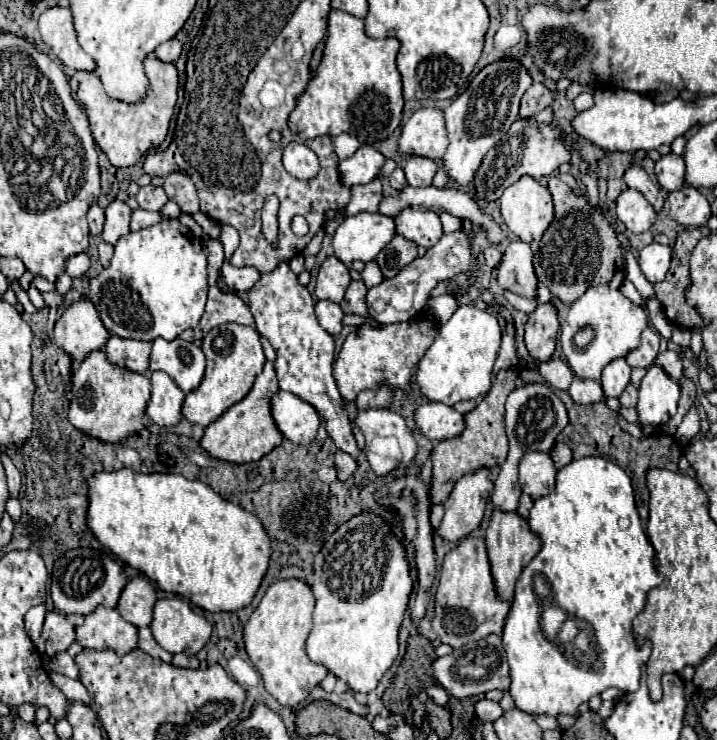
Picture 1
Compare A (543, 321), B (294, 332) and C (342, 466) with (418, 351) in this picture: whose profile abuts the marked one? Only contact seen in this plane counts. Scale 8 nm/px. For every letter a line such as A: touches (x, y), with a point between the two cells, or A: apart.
A: apart
B: touches (336, 381)
C: apart

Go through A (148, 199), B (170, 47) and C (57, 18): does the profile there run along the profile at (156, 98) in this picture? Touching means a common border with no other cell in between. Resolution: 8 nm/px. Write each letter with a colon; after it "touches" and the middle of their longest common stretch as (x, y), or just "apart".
A: apart
B: touches (161, 60)
C: touches (82, 70)

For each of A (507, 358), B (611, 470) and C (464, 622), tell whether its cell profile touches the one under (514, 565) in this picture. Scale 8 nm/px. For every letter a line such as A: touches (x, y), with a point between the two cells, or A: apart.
A: apart
B: touches (532, 559)
C: touches (492, 575)

